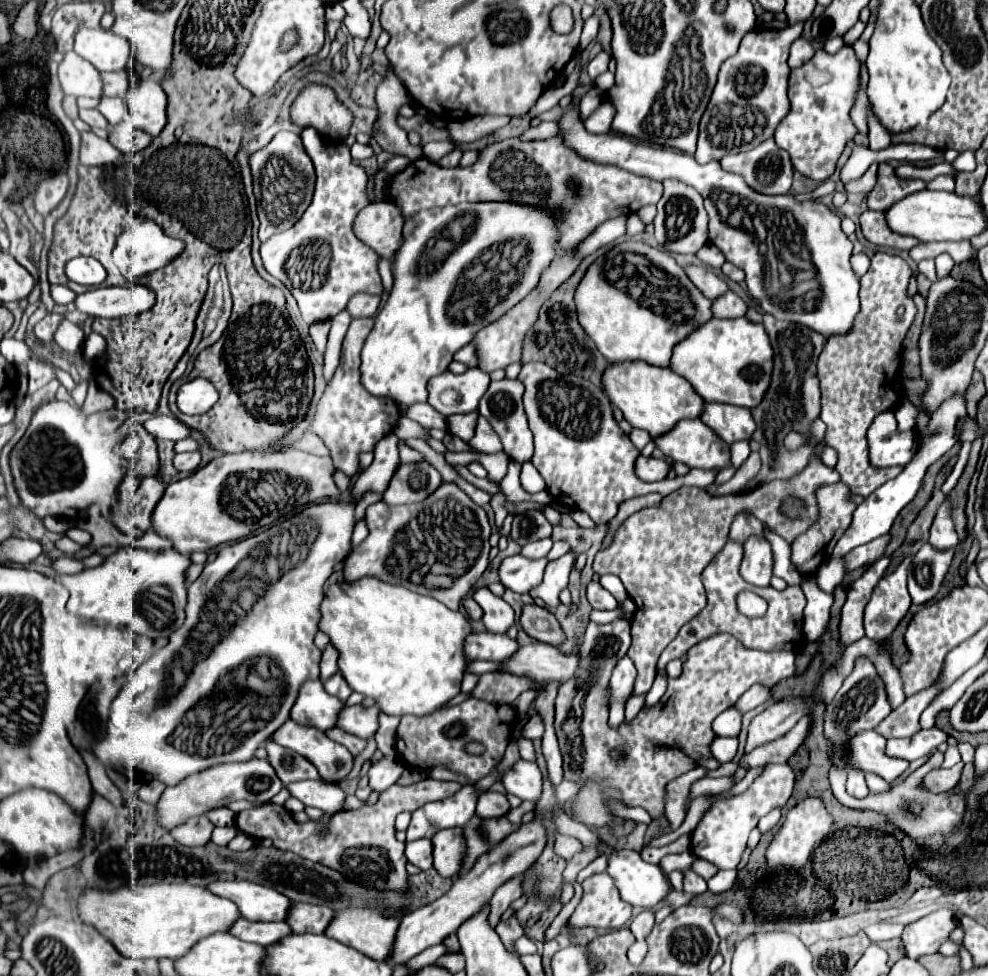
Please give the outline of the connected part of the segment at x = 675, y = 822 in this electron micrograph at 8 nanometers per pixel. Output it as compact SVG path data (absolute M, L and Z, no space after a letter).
M698 766L694 770L690 770L688 774L682 774L680 778L676 778L676 782L672 780L666 786L666 819L669 820L669 827L659 828L657 836L672 832L679 828L683 823L688 811L688 798L690 798L690 786L698 780L702 780L708 774L706 768Z

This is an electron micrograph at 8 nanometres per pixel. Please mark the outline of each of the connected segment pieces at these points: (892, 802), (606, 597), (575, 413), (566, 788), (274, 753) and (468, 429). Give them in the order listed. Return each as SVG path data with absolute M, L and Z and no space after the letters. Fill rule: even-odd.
M832 766L830 772L828 772L828 780L830 780L832 792L834 792L834 796L838 798L840 804L844 804L848 808L856 808L856 810L864 810L864 808L866 810L876 810L876 812L884 814L892 822L892 826L896 826L902 832L906 832L912 840L924 838L924 836L930 836L930 834L936 834L936 832L940 832L944 836L950 836L958 828L958 824L960 824L960 820L964 816L964 796L962 794L956 796L954 792L928 794L928 792L924 792L920 788L920 782L922 782L924 774L920 778L918 776L914 778L916 772L918 770L914 770L904 782L892 786L890 790L886 790L882 794L870 794L870 796L866 796L862 800L854 798L854 796L850 796L846 792L846 770L844 768Z
M590 582L586 586L586 598L596 610L616 610L618 608L616 598L606 588L602 588L600 582Z
M544 362L522 364L518 380L526 388L524 410L534 434L532 464L546 480L546 490L554 502L584 510L596 524L606 524L612 520L618 512L618 504L628 498L648 492L660 492L666 496L682 486L706 488L720 471L694 468L685 476L666 478L656 484L642 482L634 472L634 462L640 452L616 424L610 400L600 386L584 378L562 376Z
M563 780L561 784L556 787L555 797L560 805L564 805L568 800L574 800L580 789L580 783Z
M272 740L266 742L266 750L268 750L268 762L276 770L284 786L300 780L320 780L316 766L308 764L304 756L296 756L296 752L288 752L288 748L280 748Z
M478 412L472 414L456 414L448 418L450 424L450 432L462 440L470 440L474 436L474 428L476 428L476 420L478 420Z

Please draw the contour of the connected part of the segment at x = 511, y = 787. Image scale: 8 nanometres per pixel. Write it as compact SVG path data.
M518 760L512 768L508 768L502 774L500 782L504 784L506 792L510 792L522 800L538 802L538 798L542 794L542 774L540 774L536 762Z

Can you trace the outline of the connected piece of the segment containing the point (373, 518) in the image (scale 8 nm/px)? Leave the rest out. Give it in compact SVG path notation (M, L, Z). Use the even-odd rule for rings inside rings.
M442 482L436 492L432 492L428 498L416 504L406 506L388 506L382 500L368 506L366 510L366 522L368 522L368 538L352 548L348 558L344 560L344 580L352 582L364 576L376 576L384 582L404 586L412 592L432 596L438 602L446 604L450 610L458 610L462 598L474 588L478 578L484 574L484 570L490 564L490 532L492 526L488 522L488 516L484 508L474 504L454 482Z

